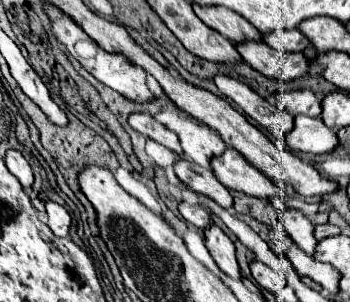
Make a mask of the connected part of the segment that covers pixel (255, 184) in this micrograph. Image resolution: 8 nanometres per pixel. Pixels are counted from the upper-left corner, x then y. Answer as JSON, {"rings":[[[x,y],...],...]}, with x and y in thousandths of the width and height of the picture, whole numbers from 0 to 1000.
{"rings":[[[649,490],[631,517],[603,523],[603,556],[609,583],[654,629],[677,629],[729,656],[769,656],[797,642],[786,603],[769,596],[757,576],[746,576],[729,550],[717,550],[666,490]]]}

